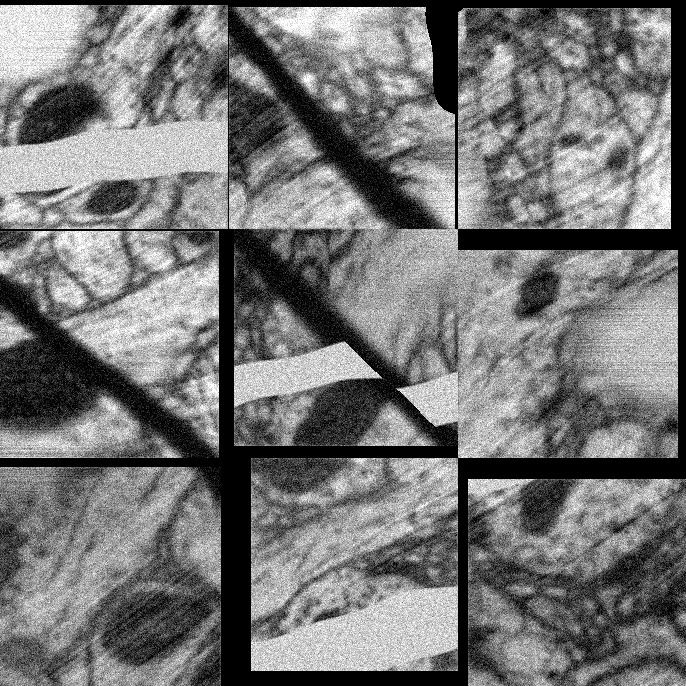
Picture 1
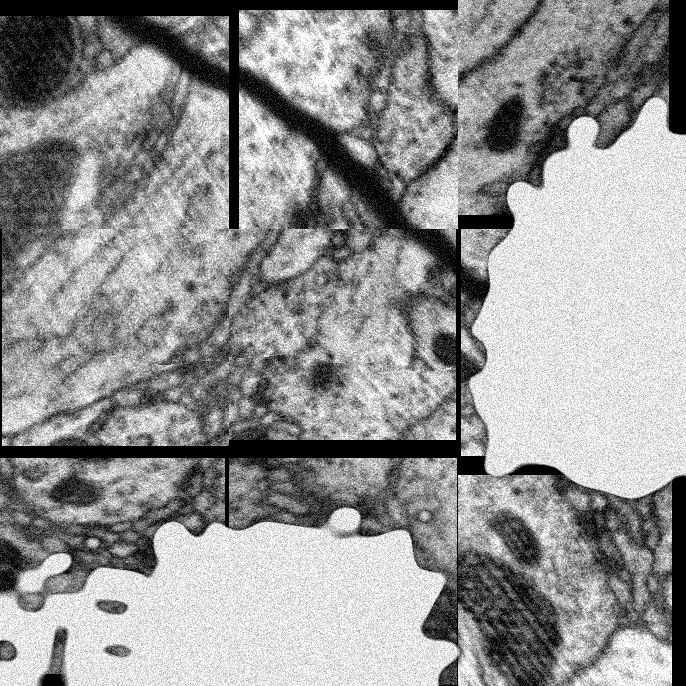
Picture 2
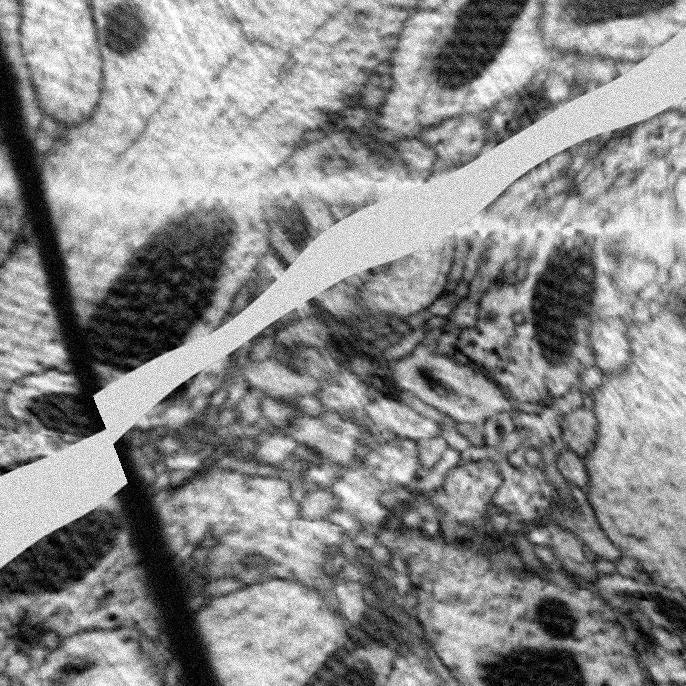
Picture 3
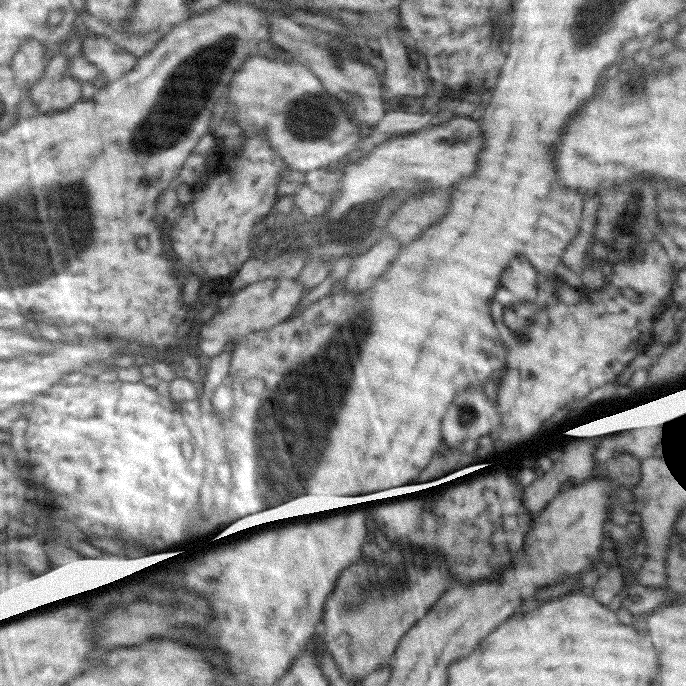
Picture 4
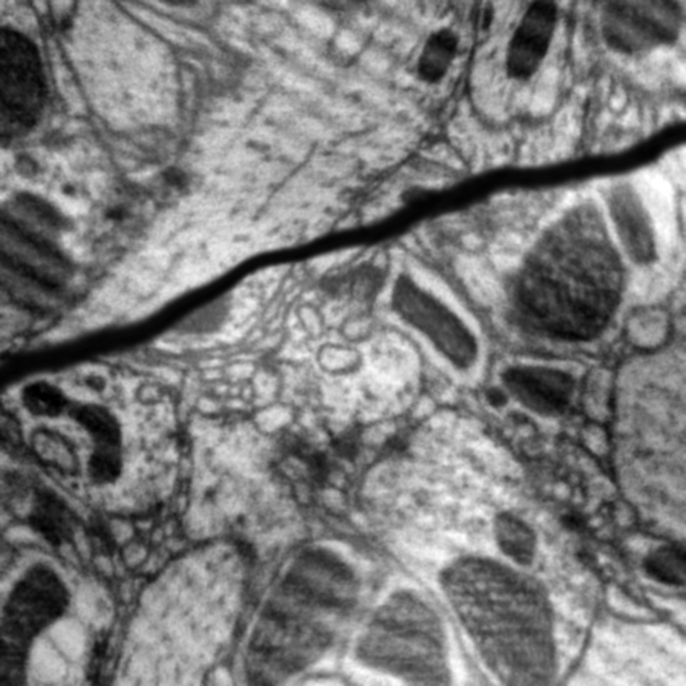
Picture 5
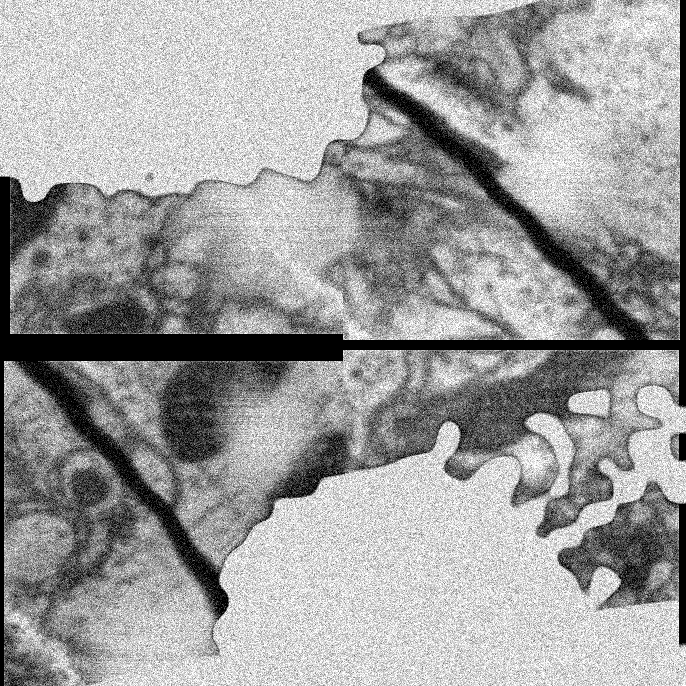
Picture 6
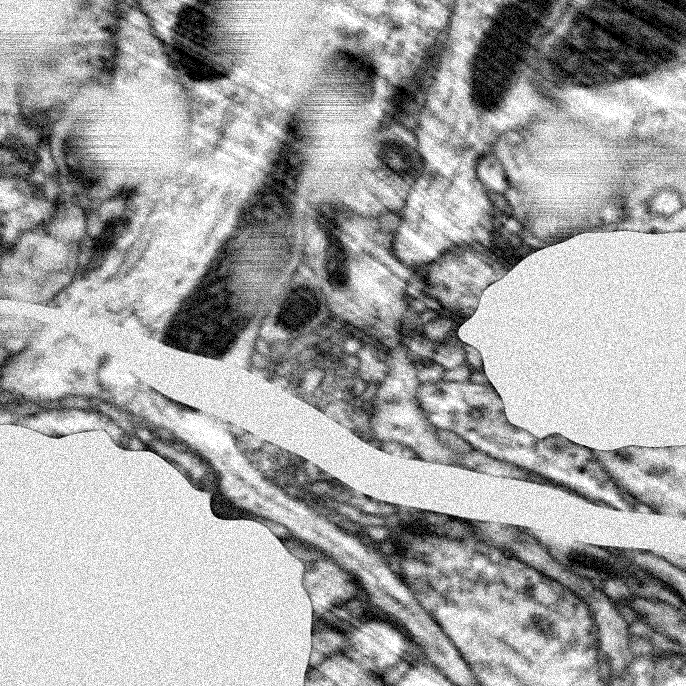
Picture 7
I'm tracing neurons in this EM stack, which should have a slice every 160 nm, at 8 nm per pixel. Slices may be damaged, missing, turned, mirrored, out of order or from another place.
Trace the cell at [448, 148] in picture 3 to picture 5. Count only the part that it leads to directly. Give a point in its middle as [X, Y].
[489, 153]

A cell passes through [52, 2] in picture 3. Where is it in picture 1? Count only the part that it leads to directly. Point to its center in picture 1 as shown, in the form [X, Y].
[89, 235]

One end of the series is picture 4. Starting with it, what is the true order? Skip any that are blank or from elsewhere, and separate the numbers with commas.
4, 1, 2, 5, 3, 7, 6

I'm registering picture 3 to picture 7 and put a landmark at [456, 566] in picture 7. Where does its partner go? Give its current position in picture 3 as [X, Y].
[481, 610]

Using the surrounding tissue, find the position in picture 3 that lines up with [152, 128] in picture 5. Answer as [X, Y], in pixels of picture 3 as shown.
[76, 62]

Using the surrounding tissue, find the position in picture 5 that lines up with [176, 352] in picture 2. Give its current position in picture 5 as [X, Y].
[192, 336]

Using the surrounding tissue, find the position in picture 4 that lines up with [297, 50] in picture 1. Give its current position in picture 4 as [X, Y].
[555, 473]

